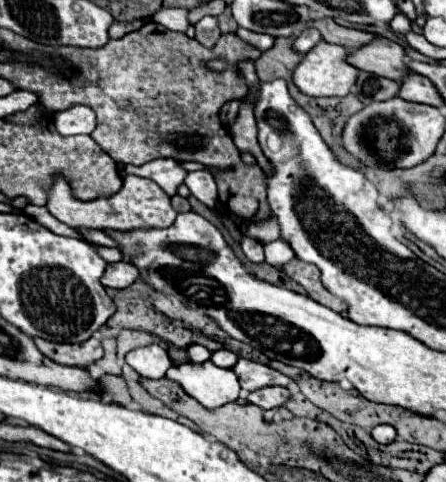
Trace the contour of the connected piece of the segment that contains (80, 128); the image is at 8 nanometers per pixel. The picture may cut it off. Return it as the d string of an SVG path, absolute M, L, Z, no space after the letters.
M76 105L60 111L54 115L54 125L60 135L82 135L91 132L91 124L96 124L97 119L94 111L84 105Z

